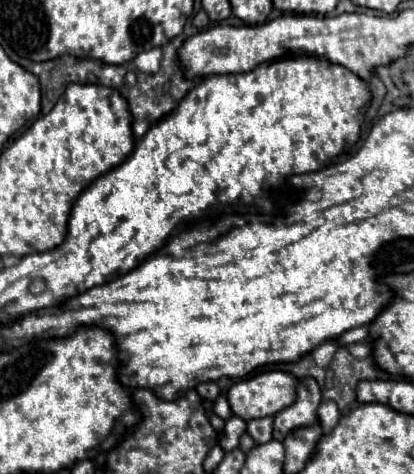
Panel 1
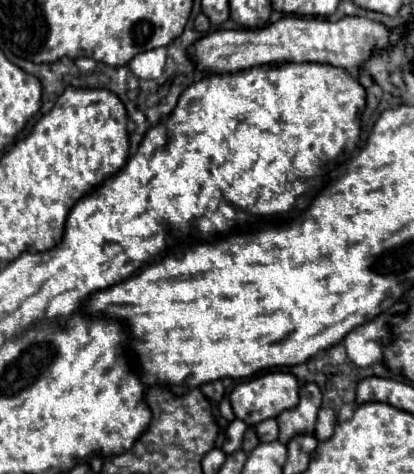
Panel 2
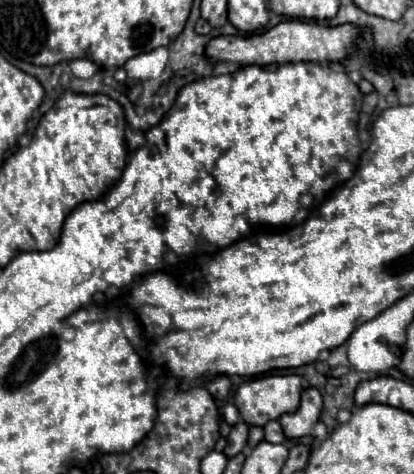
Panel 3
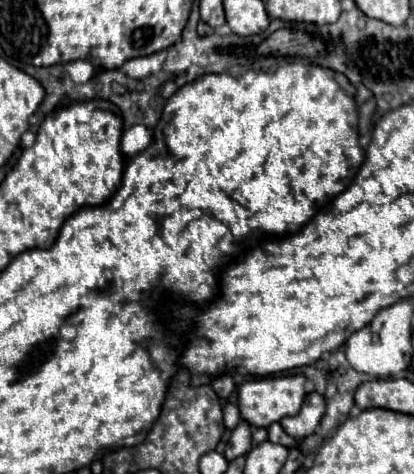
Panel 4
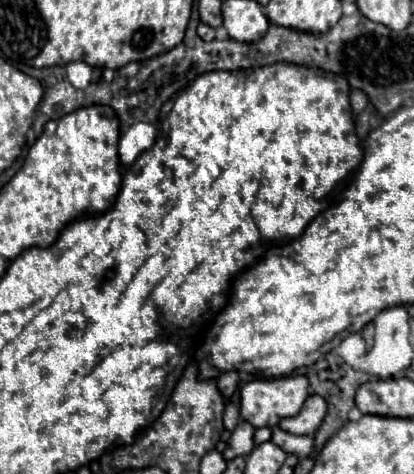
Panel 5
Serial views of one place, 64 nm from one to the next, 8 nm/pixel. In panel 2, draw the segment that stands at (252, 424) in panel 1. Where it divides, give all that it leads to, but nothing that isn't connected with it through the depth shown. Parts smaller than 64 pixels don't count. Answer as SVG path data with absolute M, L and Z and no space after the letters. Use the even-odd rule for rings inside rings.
M274 418L262 420L260 424L254 426L254 432L256 432L256 436L258 436L260 442L264 442L264 440L276 440L276 438L278 438L278 426L276 426L276 420L274 420Z

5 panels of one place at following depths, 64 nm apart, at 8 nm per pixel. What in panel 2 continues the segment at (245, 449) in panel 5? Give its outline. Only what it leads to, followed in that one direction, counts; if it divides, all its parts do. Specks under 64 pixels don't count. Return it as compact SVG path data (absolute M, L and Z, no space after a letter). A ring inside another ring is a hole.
M238 418L228 424L228 428L226 428L226 438L224 438L224 444L222 444L222 450L224 450L226 454L232 454L232 452L240 450L242 436L244 436L246 428L248 428L248 426L244 424L244 420L238 420Z

